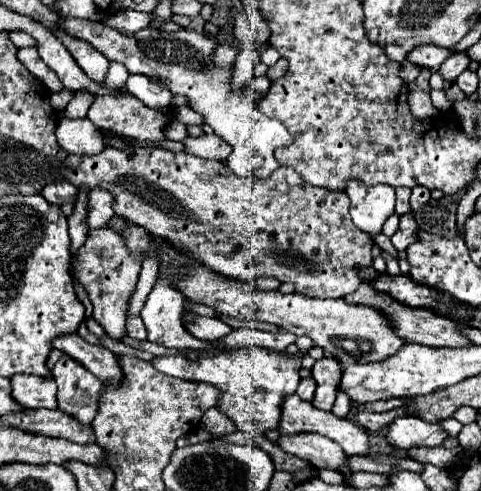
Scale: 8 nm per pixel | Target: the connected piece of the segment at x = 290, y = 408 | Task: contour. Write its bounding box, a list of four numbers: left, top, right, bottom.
[280,394,368,456]

